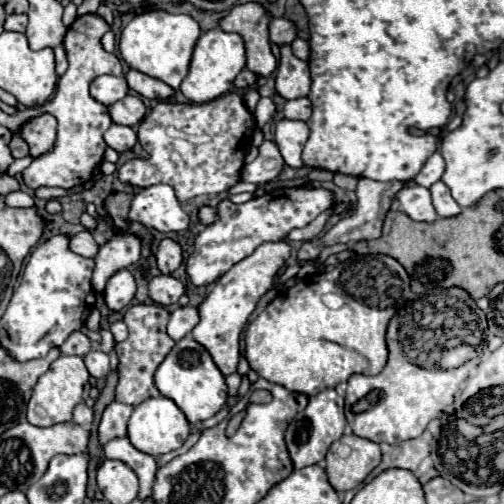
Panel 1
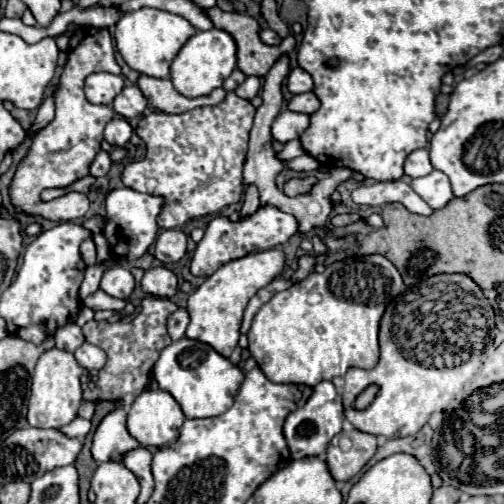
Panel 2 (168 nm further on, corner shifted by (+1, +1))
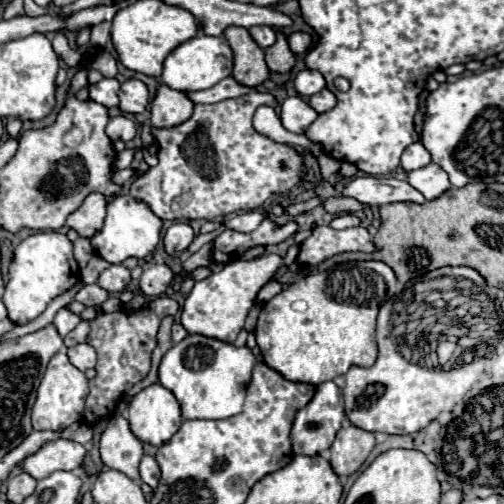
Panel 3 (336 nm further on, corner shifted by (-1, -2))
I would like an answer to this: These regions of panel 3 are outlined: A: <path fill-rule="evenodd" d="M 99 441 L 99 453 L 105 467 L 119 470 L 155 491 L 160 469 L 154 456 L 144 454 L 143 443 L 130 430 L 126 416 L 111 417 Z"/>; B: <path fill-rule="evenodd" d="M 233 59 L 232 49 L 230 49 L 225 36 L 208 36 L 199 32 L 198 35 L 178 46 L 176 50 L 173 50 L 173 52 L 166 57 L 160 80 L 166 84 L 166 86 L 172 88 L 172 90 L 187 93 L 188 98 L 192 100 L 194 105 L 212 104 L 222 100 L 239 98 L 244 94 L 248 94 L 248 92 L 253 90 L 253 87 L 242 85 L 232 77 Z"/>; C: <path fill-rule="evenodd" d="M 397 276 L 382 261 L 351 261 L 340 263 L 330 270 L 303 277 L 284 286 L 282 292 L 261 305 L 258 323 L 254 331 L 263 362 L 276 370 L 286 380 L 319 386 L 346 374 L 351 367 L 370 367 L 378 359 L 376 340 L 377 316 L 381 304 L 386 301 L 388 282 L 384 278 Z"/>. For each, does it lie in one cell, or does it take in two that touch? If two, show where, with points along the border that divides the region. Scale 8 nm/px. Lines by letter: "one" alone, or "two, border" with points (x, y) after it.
A: two, border (145, 455), (138, 462), (139, 480)
B: two, border (231, 75), (224, 77), (210, 87), (187, 93)
C: one

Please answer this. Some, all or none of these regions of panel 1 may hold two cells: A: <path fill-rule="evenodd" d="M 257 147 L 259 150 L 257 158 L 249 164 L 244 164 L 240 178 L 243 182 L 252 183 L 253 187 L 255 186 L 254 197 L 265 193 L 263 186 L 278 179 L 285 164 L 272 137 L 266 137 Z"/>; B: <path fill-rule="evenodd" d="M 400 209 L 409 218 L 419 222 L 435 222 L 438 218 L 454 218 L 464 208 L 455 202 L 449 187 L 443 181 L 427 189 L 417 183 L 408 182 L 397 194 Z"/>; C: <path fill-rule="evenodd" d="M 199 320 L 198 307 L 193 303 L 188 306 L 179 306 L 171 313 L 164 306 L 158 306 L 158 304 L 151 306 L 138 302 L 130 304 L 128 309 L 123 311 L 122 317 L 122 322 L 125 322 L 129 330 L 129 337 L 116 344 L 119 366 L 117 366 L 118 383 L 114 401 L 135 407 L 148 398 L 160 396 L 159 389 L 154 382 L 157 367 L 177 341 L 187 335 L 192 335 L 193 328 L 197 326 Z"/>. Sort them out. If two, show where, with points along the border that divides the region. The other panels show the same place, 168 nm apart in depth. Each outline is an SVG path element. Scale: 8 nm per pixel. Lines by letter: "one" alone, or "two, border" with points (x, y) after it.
A: one
B: two, border (429, 189), (432, 206), (439, 216)
C: two, border (170, 313), (165, 328), (166, 333), (175, 343)

